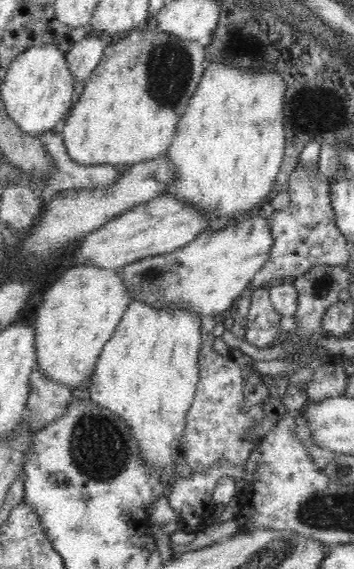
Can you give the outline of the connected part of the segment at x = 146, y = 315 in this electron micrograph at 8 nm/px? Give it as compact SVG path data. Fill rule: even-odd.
M131 299L110 340L104 345L90 376L90 399L113 410L123 420L129 422L134 435L140 441L142 457L148 459L156 469L163 471L163 484L168 486L169 479L176 470L177 461L182 458L179 438L186 424L186 414L192 406L193 396L200 380L199 355L202 341L202 318L204 316L190 309L190 305L170 305L156 307L142 299Z

